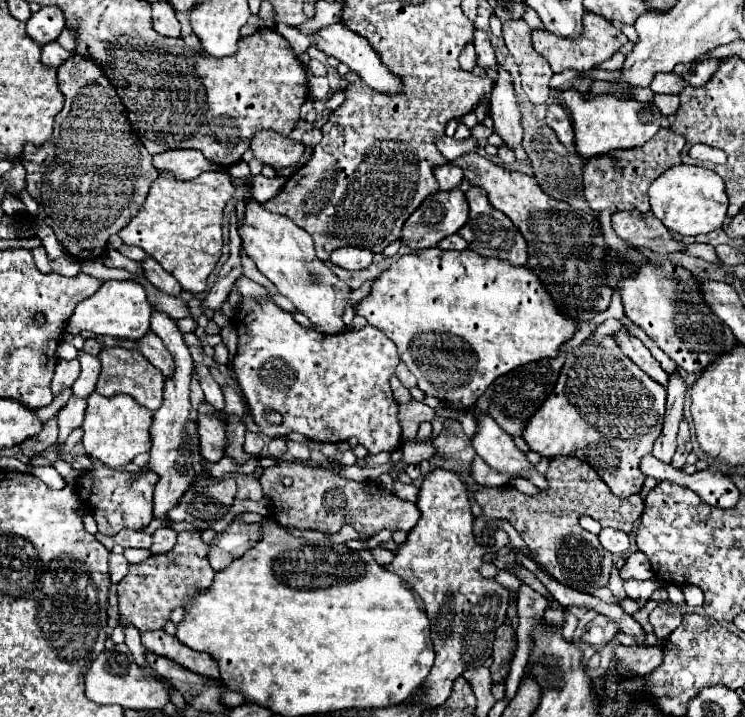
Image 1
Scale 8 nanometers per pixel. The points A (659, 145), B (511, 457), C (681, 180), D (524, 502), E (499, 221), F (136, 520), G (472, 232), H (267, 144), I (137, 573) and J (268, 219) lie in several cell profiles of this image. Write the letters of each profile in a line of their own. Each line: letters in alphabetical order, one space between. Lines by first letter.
A
B
C
D
E G
F
H
I
J

